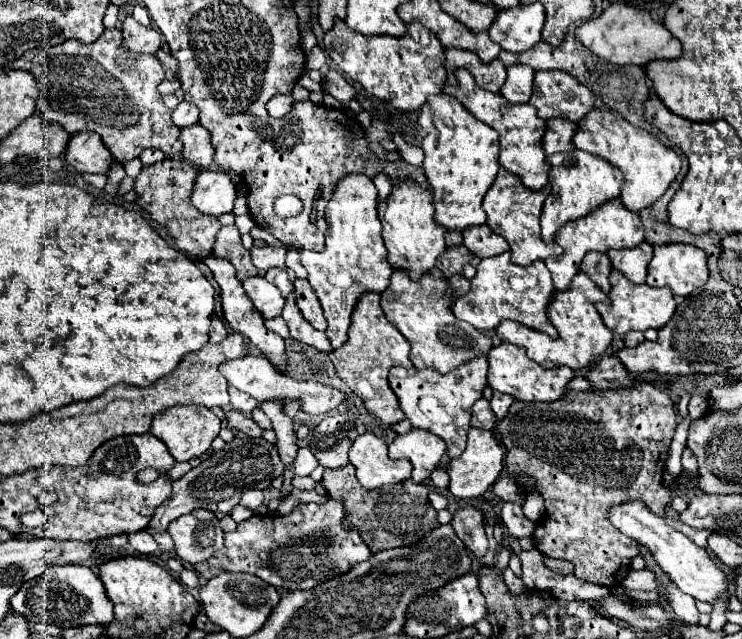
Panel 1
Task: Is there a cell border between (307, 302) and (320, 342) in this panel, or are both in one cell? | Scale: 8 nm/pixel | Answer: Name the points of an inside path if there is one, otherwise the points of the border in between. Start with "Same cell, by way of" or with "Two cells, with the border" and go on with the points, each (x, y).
Two cells, with the border (293, 293), (295, 294), (296, 304), (297, 307), (300, 309), (302, 316), (310, 324), (312, 324), (312, 326), (316, 328), (316, 330), (326, 331)

